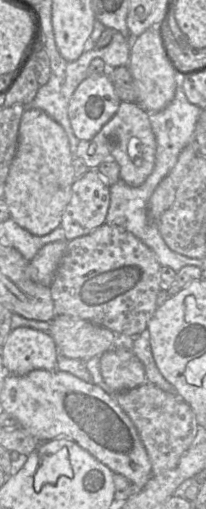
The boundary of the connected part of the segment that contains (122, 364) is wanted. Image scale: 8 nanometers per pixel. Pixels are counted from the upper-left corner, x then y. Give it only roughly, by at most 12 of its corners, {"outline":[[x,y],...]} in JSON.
{"outline":[[112,348],[99,357],[114,394],[147,383],[132,350]]}

